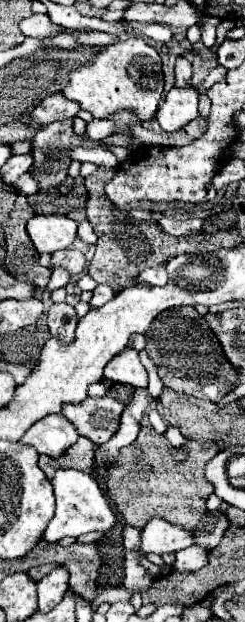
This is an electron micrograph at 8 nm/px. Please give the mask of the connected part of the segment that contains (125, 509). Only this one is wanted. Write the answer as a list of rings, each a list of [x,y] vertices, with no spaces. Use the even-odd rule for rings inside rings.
[[[140,428],[134,444],[122,448],[120,458],[108,472],[108,496],[130,526],[144,528],[150,518],[162,516],[184,530],[194,530],[206,514],[206,498],[212,494],[210,484],[204,480],[204,466],[216,452],[220,452],[218,444],[188,440],[188,456],[184,462],[178,462],[174,460],[176,448],[166,444],[162,434],[154,428]]]

